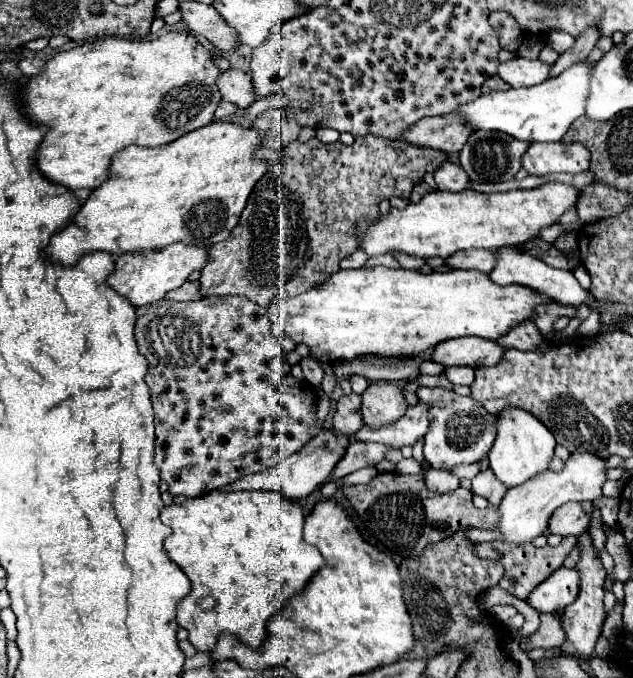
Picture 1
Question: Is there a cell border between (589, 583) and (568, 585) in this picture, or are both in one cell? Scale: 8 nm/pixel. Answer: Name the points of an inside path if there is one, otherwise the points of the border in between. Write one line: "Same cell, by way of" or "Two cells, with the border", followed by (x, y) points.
Two cells, with the border (562, 612), (566, 606), (573, 604), (574, 600), (578, 597), (580, 579), (575, 567)

